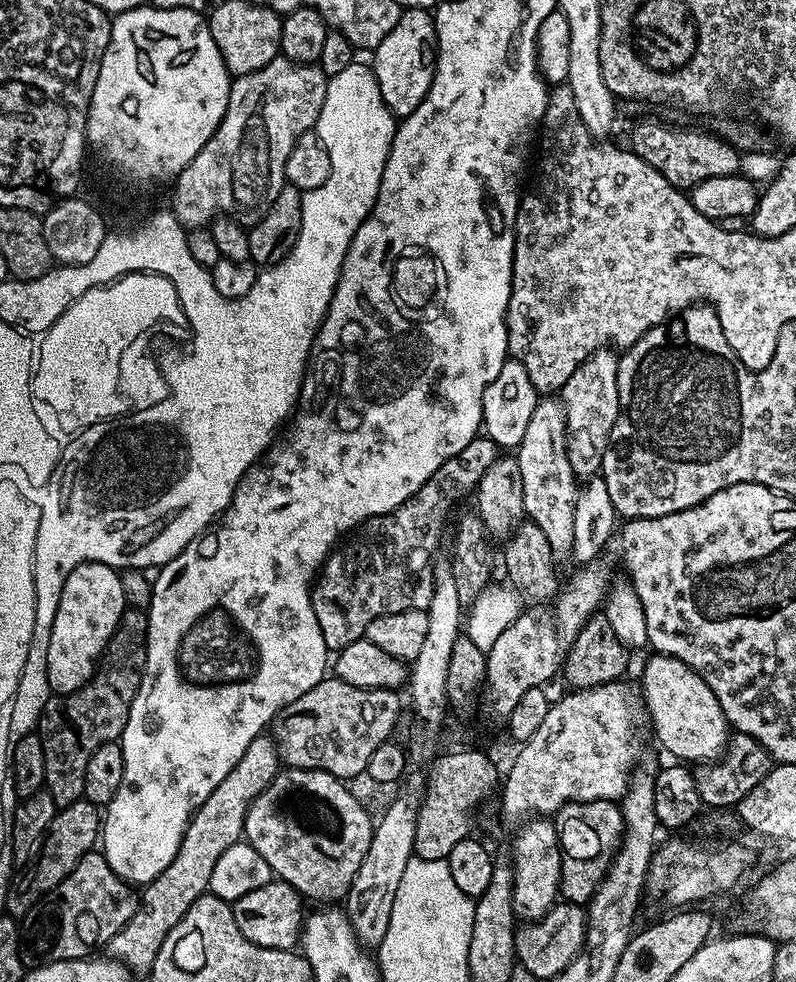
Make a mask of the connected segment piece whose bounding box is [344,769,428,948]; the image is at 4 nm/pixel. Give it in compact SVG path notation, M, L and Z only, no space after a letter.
M411 769L397 787L398 794L373 829L370 849L362 860L351 889L344 899L344 911L351 922L356 940L365 948L378 948L390 926L390 913L394 908L395 895L402 882L406 863L414 855L413 842L417 812L424 801L428 785L427 773Z

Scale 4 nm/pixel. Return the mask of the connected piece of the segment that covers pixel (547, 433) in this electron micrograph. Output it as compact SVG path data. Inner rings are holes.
M556 398L541 399L526 425L526 435L522 437L519 448L514 452L518 470L522 470L524 515L534 522L534 526L539 526L544 531L553 553L556 554L571 553L578 491L578 477L570 466L565 434L566 418L563 404Z

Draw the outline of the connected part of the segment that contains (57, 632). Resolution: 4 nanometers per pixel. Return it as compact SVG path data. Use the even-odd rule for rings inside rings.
M86 562L70 570L70 578L66 578L66 586L62 586L62 598L58 598L58 614L54 614L46 650L48 687L53 693L73 692L88 683L116 632L125 607L124 587L117 569Z

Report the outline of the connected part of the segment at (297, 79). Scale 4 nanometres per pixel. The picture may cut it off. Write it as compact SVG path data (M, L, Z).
M281 55L274 57L270 62L266 62L266 66L262 66L262 70L254 70L254 74L235 77L232 81L232 89L230 90L230 98L226 106L226 114L222 118L218 130L214 130L210 142L206 142L206 146L202 146L202 150L192 159L190 166L186 166L186 170L182 170L174 181L174 187L176 189L172 192L170 211L175 216L176 221L185 229L191 230L211 225L217 216L227 214L239 222L239 224L245 226L257 224L266 214L266 210L270 210L270 206L274 206L274 198L278 198L278 190L282 190L285 186L284 167L286 166L286 158L290 158L290 150L294 150L294 142L298 142L298 138L302 133L311 132L315 129L316 119L322 110L322 102L326 102L328 77L320 69L319 63L299 64L298 62L290 62L285 56Z

